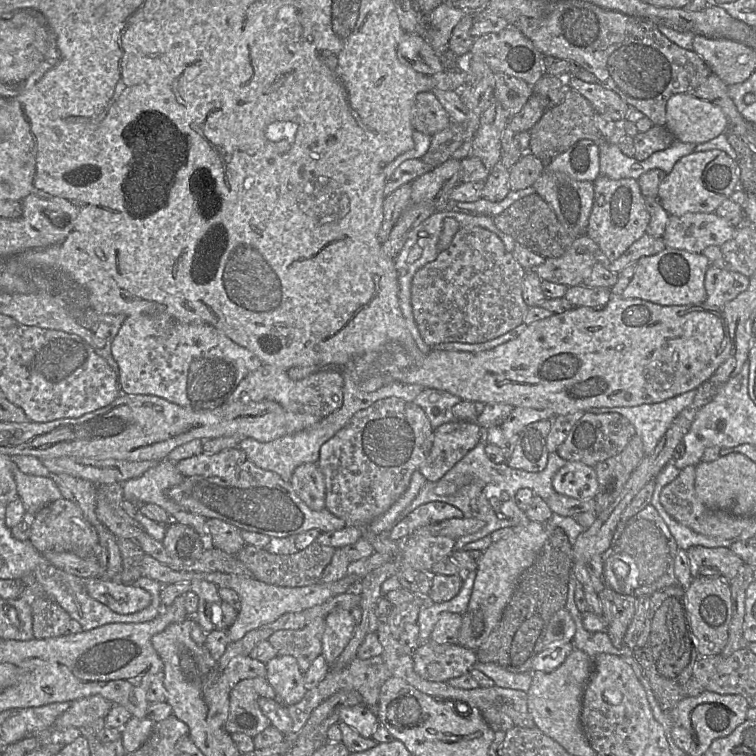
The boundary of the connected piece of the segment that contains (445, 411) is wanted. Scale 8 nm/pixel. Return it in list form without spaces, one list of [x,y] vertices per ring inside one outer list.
[[[425,388],[412,402],[423,409],[434,431],[454,420],[452,407],[461,400],[449,392]]]

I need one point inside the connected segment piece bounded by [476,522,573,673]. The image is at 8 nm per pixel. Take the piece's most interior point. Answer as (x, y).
(542, 589)

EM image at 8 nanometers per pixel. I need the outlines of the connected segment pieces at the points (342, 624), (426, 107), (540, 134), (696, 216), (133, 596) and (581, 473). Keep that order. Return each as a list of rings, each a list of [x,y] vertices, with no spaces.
[[[338,609],[325,617],[322,636],[322,655],[329,666],[333,666],[353,637],[356,623],[348,610]]]
[[[432,92],[416,95],[412,109],[414,130],[432,136],[447,128],[451,122],[449,114]]]
[[[569,87],[563,101],[546,110],[529,133],[528,151],[544,163],[548,163],[579,140],[589,139],[599,142],[603,139],[596,125],[596,112],[592,105],[579,92]]]
[[[688,212],[681,216],[670,215],[662,236],[666,247],[686,250],[691,253],[702,253],[709,246],[718,246],[730,240],[736,228],[729,222],[712,213]]]
[[[82,578],[88,595],[120,614],[132,614],[151,603],[150,593],[140,587],[104,578]]]
[[[576,461],[566,462],[554,475],[552,485],[555,492],[578,500],[595,498],[598,490],[595,469]]]

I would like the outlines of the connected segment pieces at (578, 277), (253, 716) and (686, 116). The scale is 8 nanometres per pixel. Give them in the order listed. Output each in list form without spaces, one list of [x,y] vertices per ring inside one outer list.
[[[584,234],[574,239],[562,256],[546,258],[541,265],[531,270],[541,280],[570,287],[581,285],[597,262],[604,262],[604,255],[599,246]]]
[[[249,678],[236,684],[230,692],[229,714],[225,723],[229,734],[243,733],[254,738],[272,725],[258,705],[260,697],[277,700],[266,678]]]
[[[688,93],[671,96],[666,105],[666,128],[681,142],[708,142],[728,129],[722,109]]]

